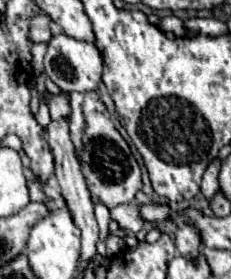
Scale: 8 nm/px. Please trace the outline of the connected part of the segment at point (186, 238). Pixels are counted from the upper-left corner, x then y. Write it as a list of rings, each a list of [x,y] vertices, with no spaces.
[[[188,224],[178,228],[176,230],[176,248],[184,258],[196,260],[200,256],[200,236],[196,234],[196,230],[192,230]]]

